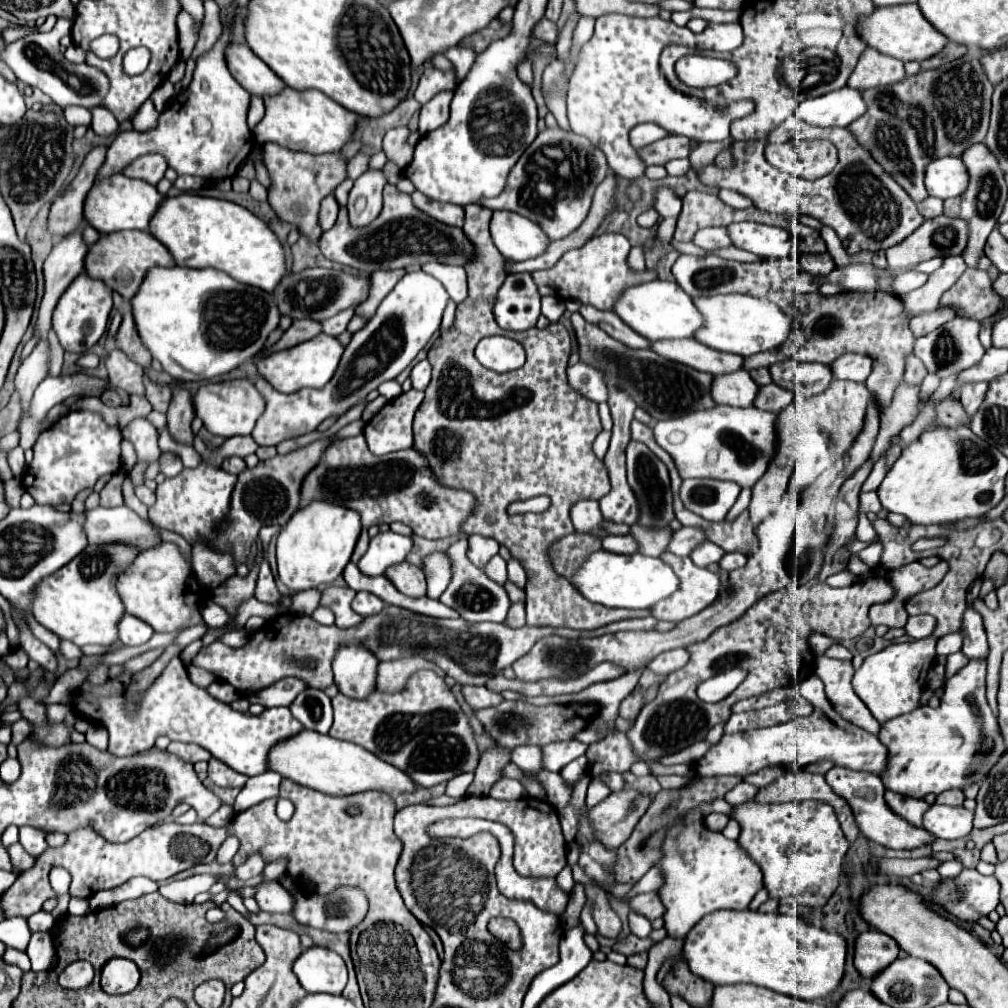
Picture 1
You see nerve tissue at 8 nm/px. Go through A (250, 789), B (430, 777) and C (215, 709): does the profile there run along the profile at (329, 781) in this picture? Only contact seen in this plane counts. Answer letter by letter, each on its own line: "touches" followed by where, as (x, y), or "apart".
A: touches (276, 772)
B: touches (375, 756)
C: touches (275, 744)

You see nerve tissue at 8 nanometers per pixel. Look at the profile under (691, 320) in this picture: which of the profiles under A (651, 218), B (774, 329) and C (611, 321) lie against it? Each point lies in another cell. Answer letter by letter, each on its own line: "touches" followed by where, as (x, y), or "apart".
A: apart
B: touches (700, 315)
C: touches (631, 327)

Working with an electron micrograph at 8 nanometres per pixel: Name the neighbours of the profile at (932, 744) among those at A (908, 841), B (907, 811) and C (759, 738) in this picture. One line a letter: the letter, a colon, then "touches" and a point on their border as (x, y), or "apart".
A: touches (882, 782)
B: touches (904, 795)
C: touches (886, 753)

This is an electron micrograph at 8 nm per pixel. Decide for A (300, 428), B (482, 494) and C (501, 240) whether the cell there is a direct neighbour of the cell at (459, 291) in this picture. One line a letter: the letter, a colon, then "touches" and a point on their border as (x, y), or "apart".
A: touches (436, 279)
B: touches (466, 285)
C: apart

